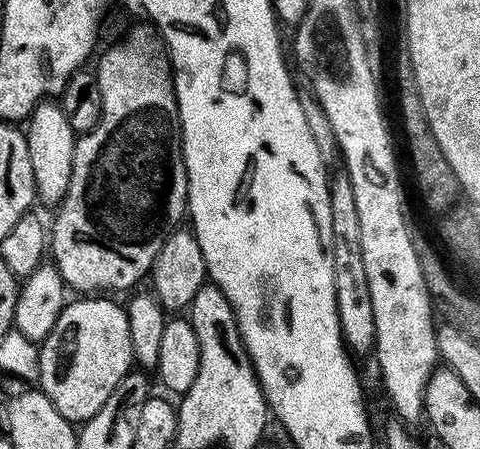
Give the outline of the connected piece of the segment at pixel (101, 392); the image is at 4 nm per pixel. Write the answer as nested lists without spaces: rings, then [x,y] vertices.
[[[79,296],[74,300],[68,301],[64,305],[61,316],[57,316],[57,324],[53,324],[53,332],[49,332],[49,336],[39,346],[39,377],[37,379],[38,389],[43,391],[45,396],[49,396],[49,400],[53,404],[53,408],[57,408],[57,412],[61,412],[61,416],[65,416],[73,424],[82,424],[88,422],[97,411],[105,404],[105,400],[109,400],[109,396],[113,396],[113,388],[117,388],[117,384],[128,370],[133,366],[133,355],[131,353],[131,341],[129,340],[129,320],[127,319],[127,311],[122,305],[119,306],[115,302],[110,302],[107,296]]]

